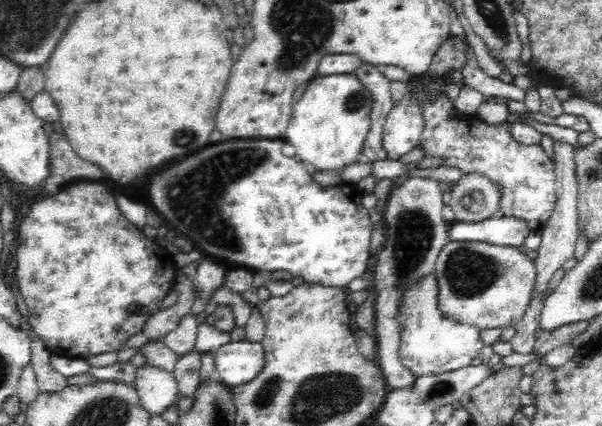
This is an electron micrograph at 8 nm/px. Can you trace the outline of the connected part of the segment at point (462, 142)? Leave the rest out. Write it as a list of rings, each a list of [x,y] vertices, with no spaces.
[[[426,74],[420,81],[416,81],[415,85],[412,85],[409,95],[422,108],[420,112],[422,112],[425,121],[425,127],[420,133],[418,141],[418,147],[422,149],[423,157],[439,157],[442,159],[442,163],[438,166],[448,166],[448,168],[460,170],[460,175],[456,181],[446,181],[445,183],[438,181],[440,192],[443,194],[449,191],[451,194],[460,178],[470,174],[480,174],[488,178],[500,190],[498,193],[499,215],[519,217],[528,224],[532,232],[540,231],[552,215],[557,200],[555,164],[548,160],[542,146],[526,146],[518,143],[510,134],[510,124],[507,121],[499,125],[490,125],[480,119],[476,113],[466,115],[458,112],[453,104],[454,99],[450,99],[441,89],[437,91],[437,83]]]

